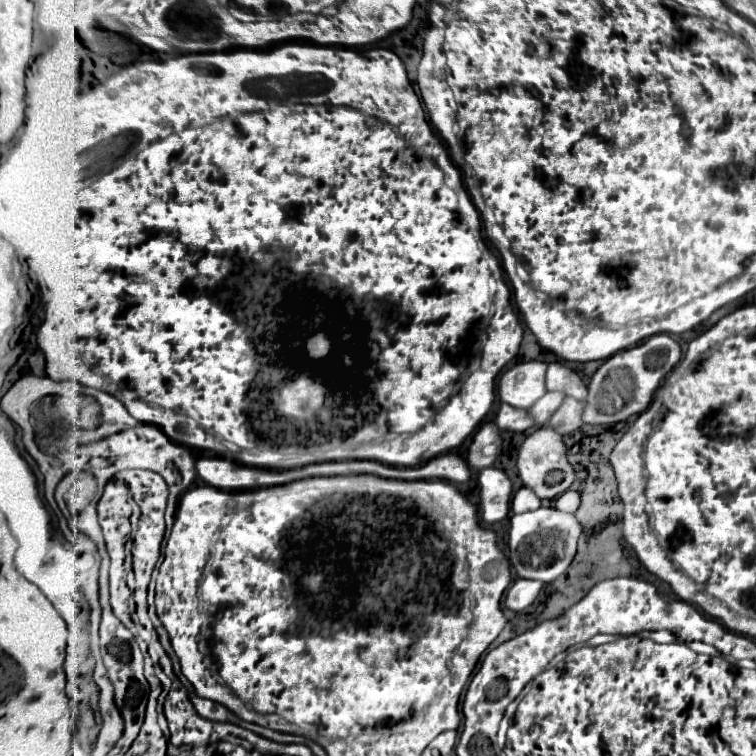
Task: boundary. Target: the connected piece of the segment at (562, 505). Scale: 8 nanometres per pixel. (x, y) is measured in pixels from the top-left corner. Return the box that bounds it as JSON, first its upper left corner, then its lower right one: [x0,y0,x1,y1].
[555,491,579,513]

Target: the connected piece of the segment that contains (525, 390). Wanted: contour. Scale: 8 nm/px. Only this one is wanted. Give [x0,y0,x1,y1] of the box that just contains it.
[499,361,547,409]

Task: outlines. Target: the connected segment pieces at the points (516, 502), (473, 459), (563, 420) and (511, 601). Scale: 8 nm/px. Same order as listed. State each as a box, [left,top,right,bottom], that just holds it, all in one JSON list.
[[511,487,541,513],[467,423,501,471],[549,399,583,435],[505,579,543,611]]

